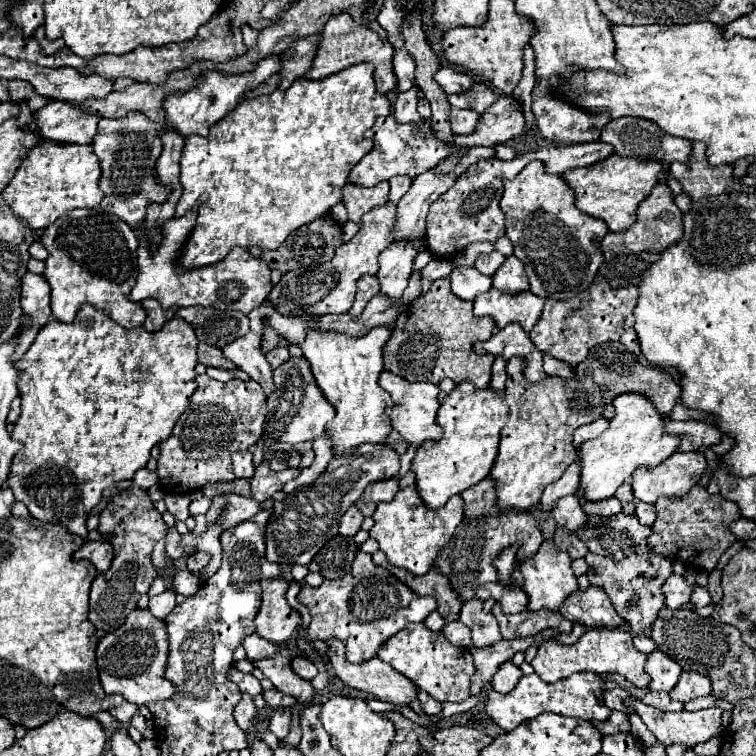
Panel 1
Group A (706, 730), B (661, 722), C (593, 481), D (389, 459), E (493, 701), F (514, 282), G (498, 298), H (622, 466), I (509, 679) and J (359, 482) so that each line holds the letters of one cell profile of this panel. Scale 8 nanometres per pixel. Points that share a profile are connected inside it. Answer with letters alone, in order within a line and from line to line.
A B
C H
D J
E
F
G
I

